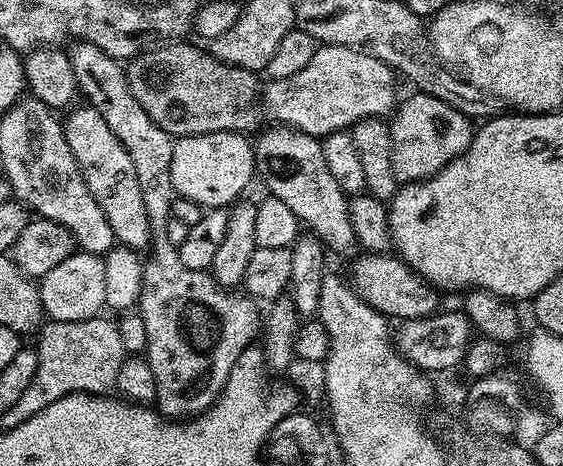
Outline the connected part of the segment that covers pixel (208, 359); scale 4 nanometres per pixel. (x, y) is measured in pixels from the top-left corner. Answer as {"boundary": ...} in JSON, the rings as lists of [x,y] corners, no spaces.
{"boundary":[[[81,41],[71,42],[68,54],[72,61],[72,73],[76,73],[78,90],[83,96],[86,94],[85,102],[94,107],[96,113],[104,117],[104,121],[108,121],[108,129],[112,129],[120,145],[128,149],[128,157],[132,157],[132,165],[136,168],[140,194],[144,197],[144,209],[148,212],[152,238],[148,258],[142,268],[142,292],[136,311],[144,317],[144,329],[148,333],[144,358],[150,363],[152,373],[156,377],[156,410],[171,421],[192,419],[214,406],[219,395],[226,390],[226,383],[238,363],[240,353],[244,353],[244,349],[255,342],[257,335],[259,338],[264,327],[260,311],[258,315],[259,304],[245,293],[221,287],[209,270],[187,269],[180,261],[178,249],[172,245],[172,241],[168,241],[166,226],[172,218],[172,201],[176,198],[172,185],[174,139],[164,133],[164,129],[160,129],[160,125],[156,125],[156,121],[152,121],[148,113],[144,113],[144,108],[140,106],[140,101],[136,101],[136,96],[128,85],[123,64],[96,45]]]}

